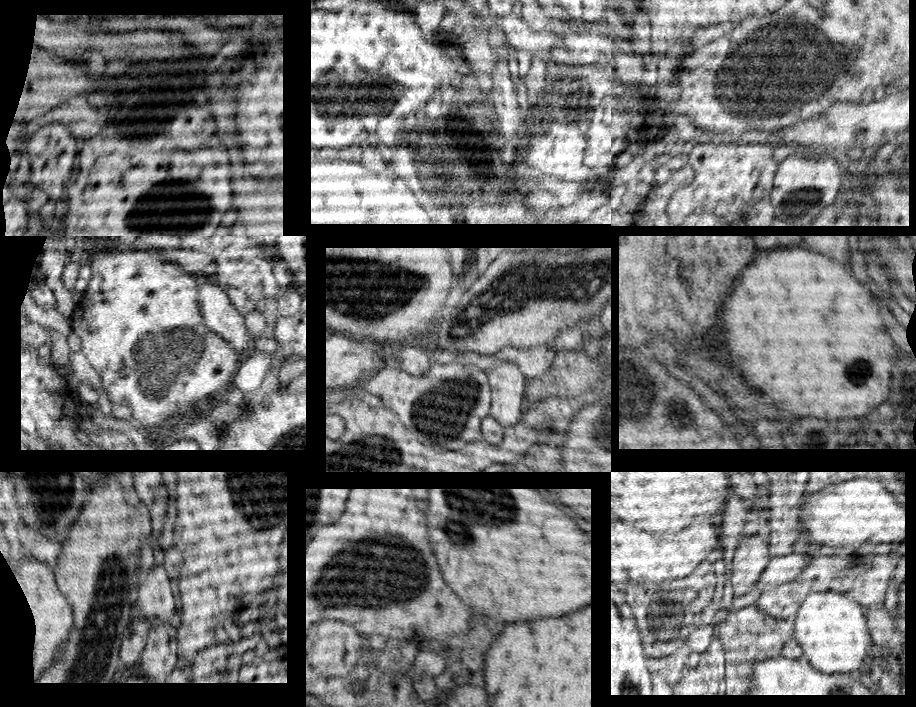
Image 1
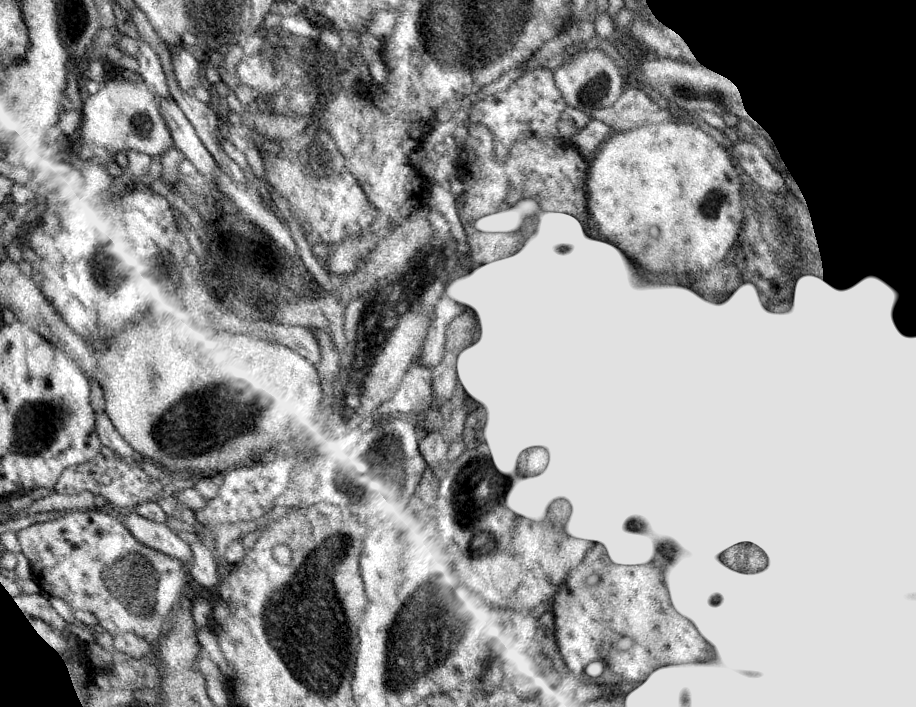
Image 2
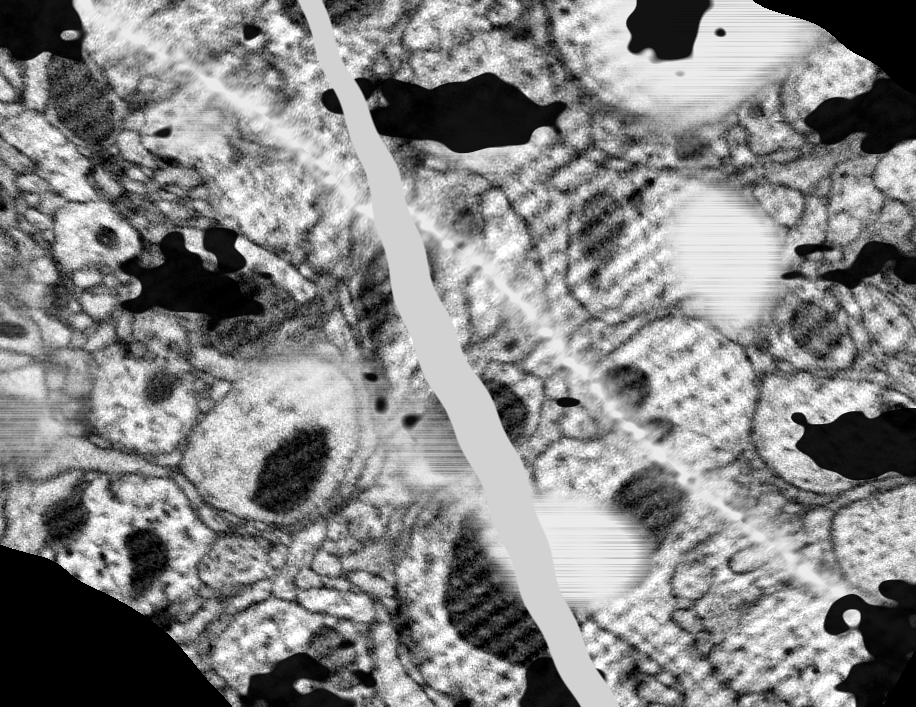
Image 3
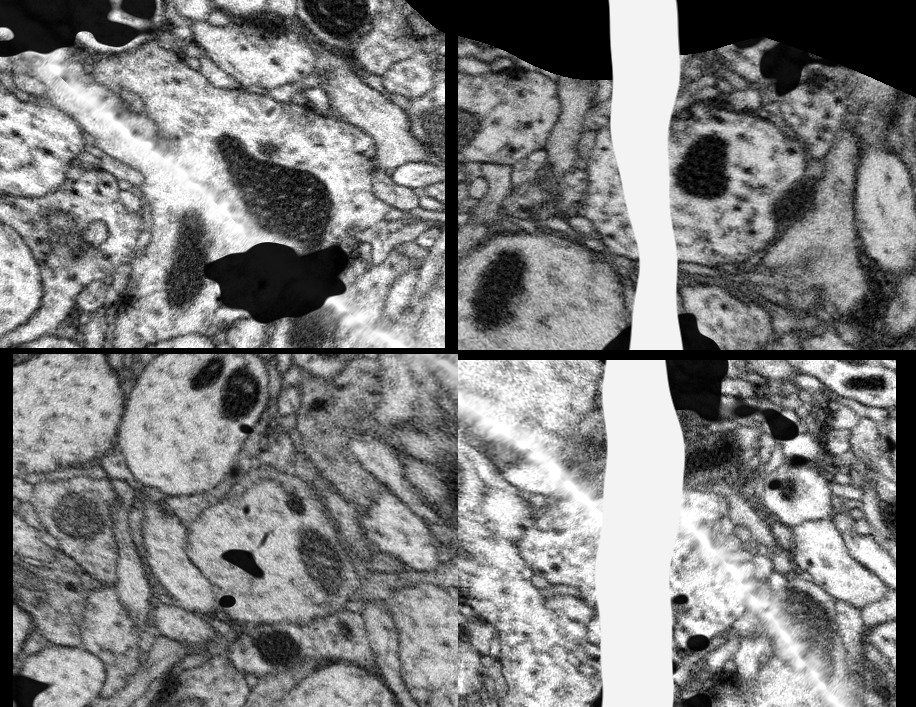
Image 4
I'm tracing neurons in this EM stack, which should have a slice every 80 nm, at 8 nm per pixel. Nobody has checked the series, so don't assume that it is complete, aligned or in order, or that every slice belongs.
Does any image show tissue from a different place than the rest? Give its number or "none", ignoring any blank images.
none

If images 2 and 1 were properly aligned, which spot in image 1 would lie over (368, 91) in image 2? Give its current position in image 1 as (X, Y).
(643, 81)

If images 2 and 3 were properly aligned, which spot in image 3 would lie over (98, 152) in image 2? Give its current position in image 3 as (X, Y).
(84, 284)

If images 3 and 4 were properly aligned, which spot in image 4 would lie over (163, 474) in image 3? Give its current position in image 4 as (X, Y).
(685, 265)

